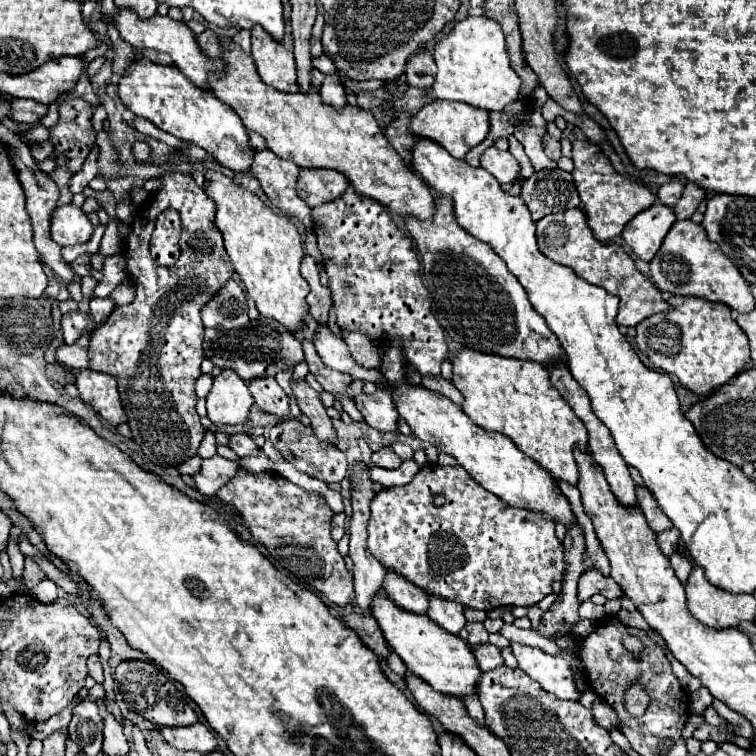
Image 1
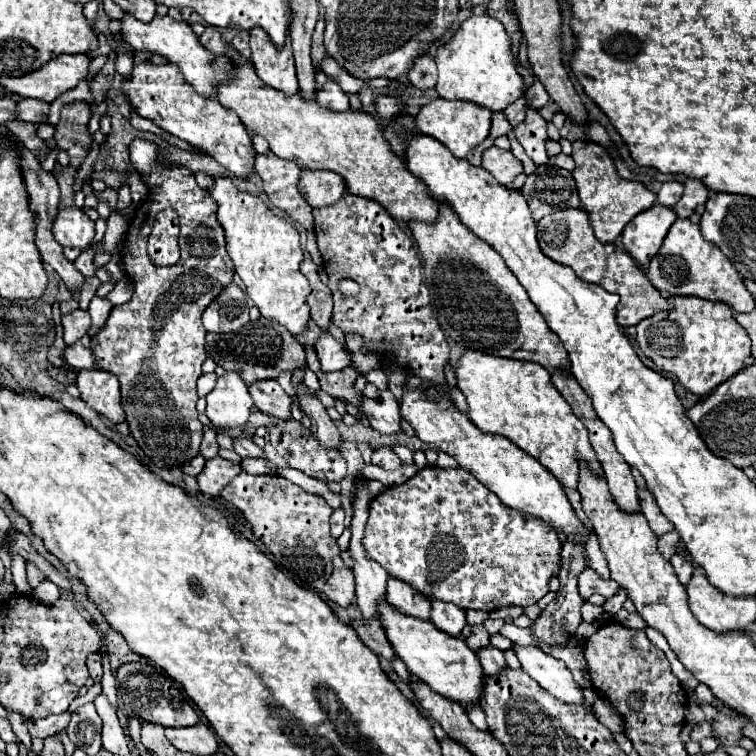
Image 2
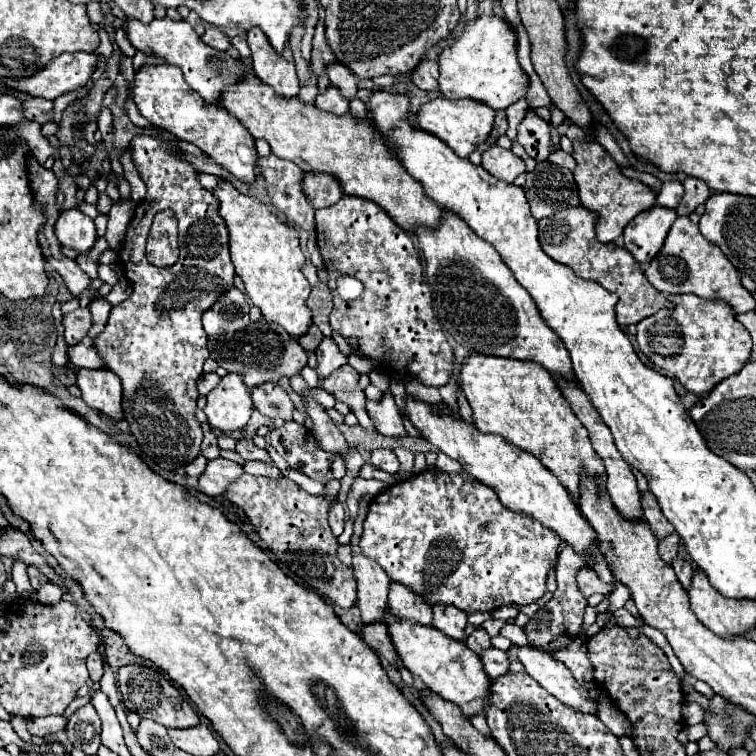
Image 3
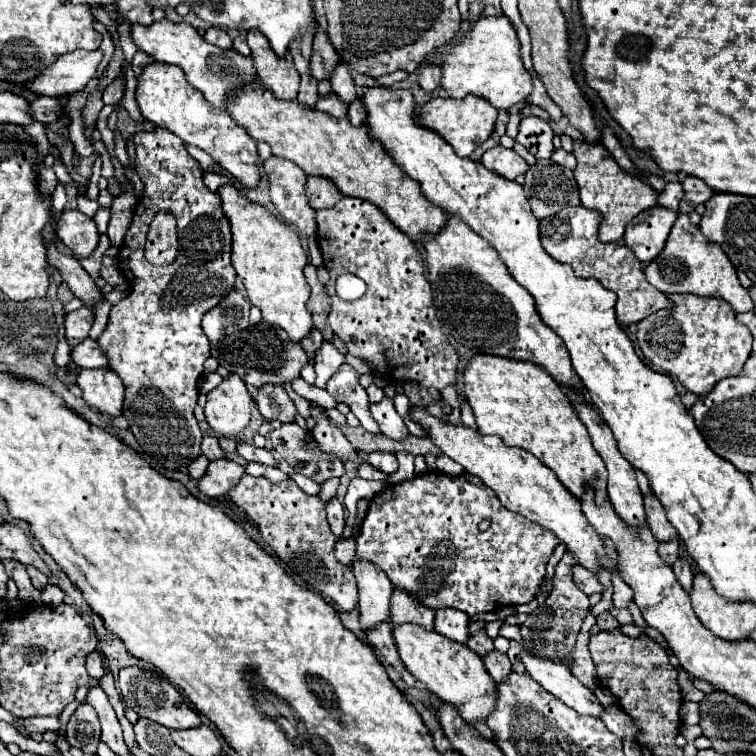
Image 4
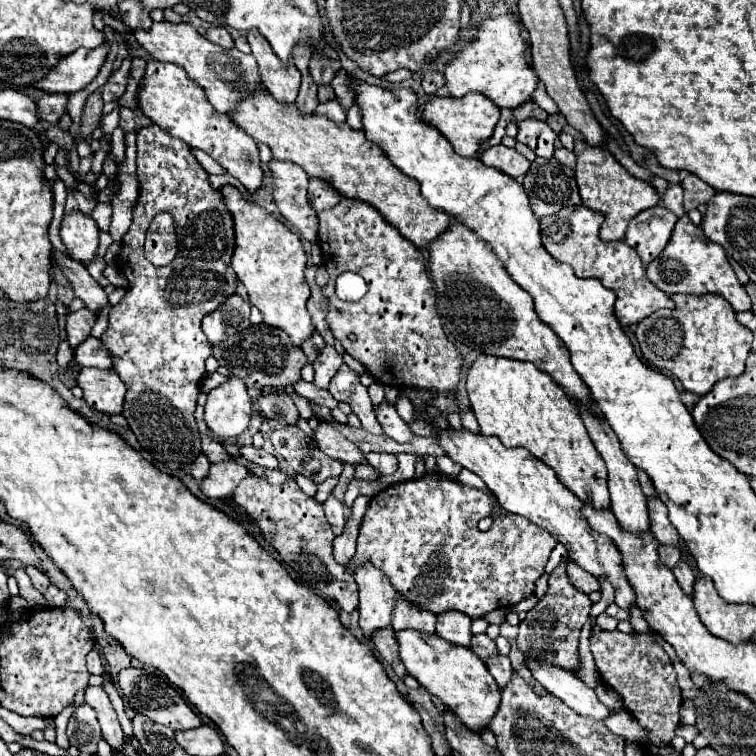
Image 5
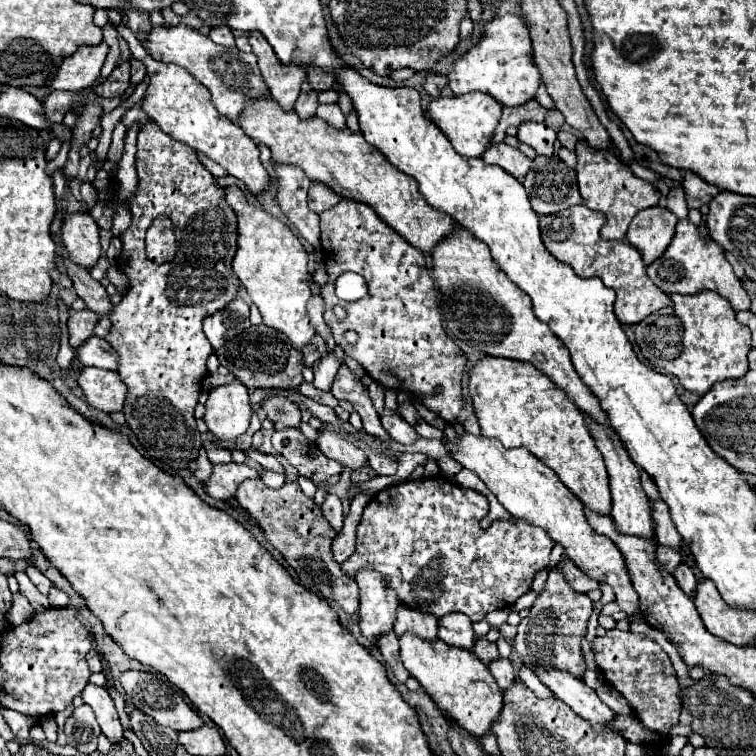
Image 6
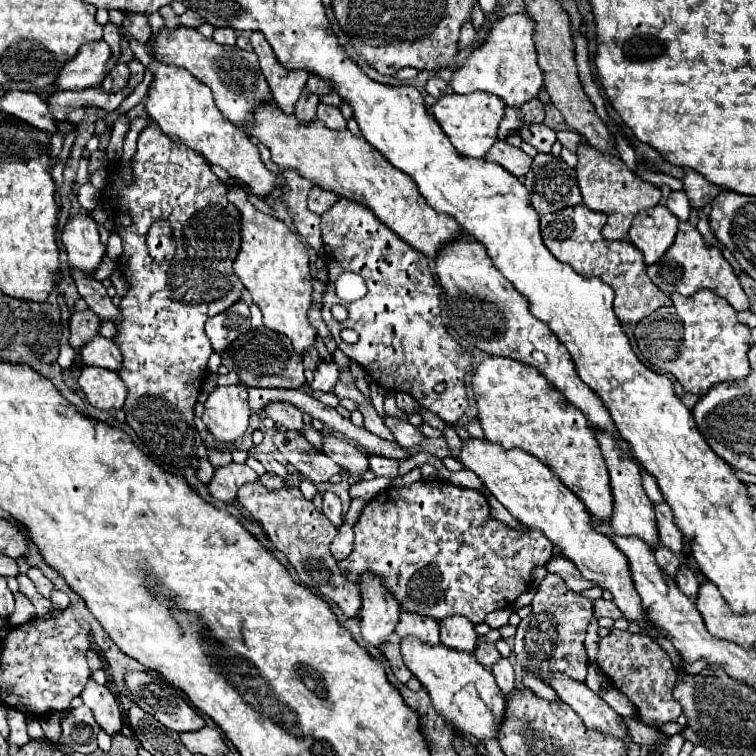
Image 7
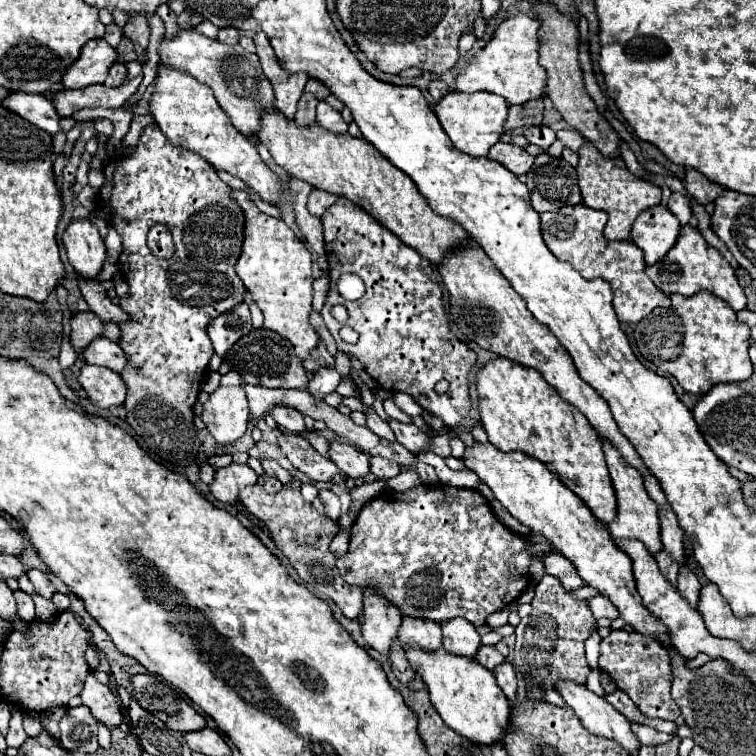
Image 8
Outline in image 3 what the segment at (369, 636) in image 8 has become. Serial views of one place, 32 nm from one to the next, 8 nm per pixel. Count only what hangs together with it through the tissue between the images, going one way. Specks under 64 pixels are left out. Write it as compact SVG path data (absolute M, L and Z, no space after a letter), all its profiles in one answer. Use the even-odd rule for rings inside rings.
M362 498L360 510L354 522L354 534L352 534L352 568L358 582L358 608L362 612L362 626L382 622L388 612L388 592L390 592L390 578L374 560L360 554L358 540L362 536L362 522L366 518L366 506L368 498Z

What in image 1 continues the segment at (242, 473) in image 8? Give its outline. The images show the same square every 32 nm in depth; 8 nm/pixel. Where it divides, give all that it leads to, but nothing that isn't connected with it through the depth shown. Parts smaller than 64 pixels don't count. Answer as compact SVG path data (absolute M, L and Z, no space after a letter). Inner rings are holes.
M212 456L208 460L202 460L202 470L194 476L198 492L206 496L214 496L218 488L222 488L230 478L238 474L238 464L230 462L222 456Z

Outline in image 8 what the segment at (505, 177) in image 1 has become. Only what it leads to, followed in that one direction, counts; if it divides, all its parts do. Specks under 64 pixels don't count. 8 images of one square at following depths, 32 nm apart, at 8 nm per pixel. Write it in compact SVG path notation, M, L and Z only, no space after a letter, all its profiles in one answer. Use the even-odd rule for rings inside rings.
M496 142L490 152L488 152L488 158L492 160L498 160L500 164L504 164L510 172L514 172L516 176L520 174L526 174L532 164L534 164L534 156L530 156L524 148L520 146L514 146L510 142Z

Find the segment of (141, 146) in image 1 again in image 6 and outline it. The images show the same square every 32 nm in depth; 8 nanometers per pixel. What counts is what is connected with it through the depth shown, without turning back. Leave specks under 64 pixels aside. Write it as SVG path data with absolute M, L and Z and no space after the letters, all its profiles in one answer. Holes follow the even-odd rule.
M152 120L144 124L138 134L136 174L138 186L126 200L126 206L132 212L132 224L120 234L124 250L118 266L126 274L130 286L122 296L122 302L114 306L114 314L110 316L112 332L106 340L120 354L118 374L128 386L128 398L124 402L128 426L150 458L156 458L170 468L188 468L198 458L198 450L202 446L200 432L196 430L194 406L198 402L198 394L202 392L202 380L208 374L206 360L214 352L202 330L202 320L230 304L240 290L240 280L232 270L232 260L238 250L238 220L236 212L226 204L224 188L216 186L216 178L198 160L198 154L186 144L172 140ZM162 214L172 220L178 252L172 262L154 264L146 258L144 234L152 220Z

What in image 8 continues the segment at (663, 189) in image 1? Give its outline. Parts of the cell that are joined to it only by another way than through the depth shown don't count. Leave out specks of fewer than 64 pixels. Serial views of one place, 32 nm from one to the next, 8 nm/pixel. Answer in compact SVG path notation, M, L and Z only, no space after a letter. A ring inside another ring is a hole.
M672 194L668 200L668 210L680 220L680 224L688 224L692 212L690 212L690 204L682 194Z

